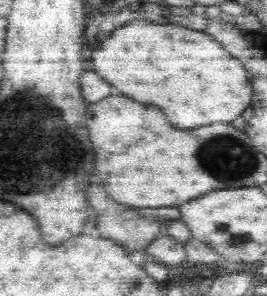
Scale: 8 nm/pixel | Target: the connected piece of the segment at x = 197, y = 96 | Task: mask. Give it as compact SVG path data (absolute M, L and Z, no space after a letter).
M133 20L117 27L105 40L92 49L92 68L96 73L129 98L141 98L141 102L157 102L177 128L199 128L209 122L233 122L251 102L251 81L244 66L235 58L229 58L218 42L203 31L187 30L180 24L145 24L145 20Z

